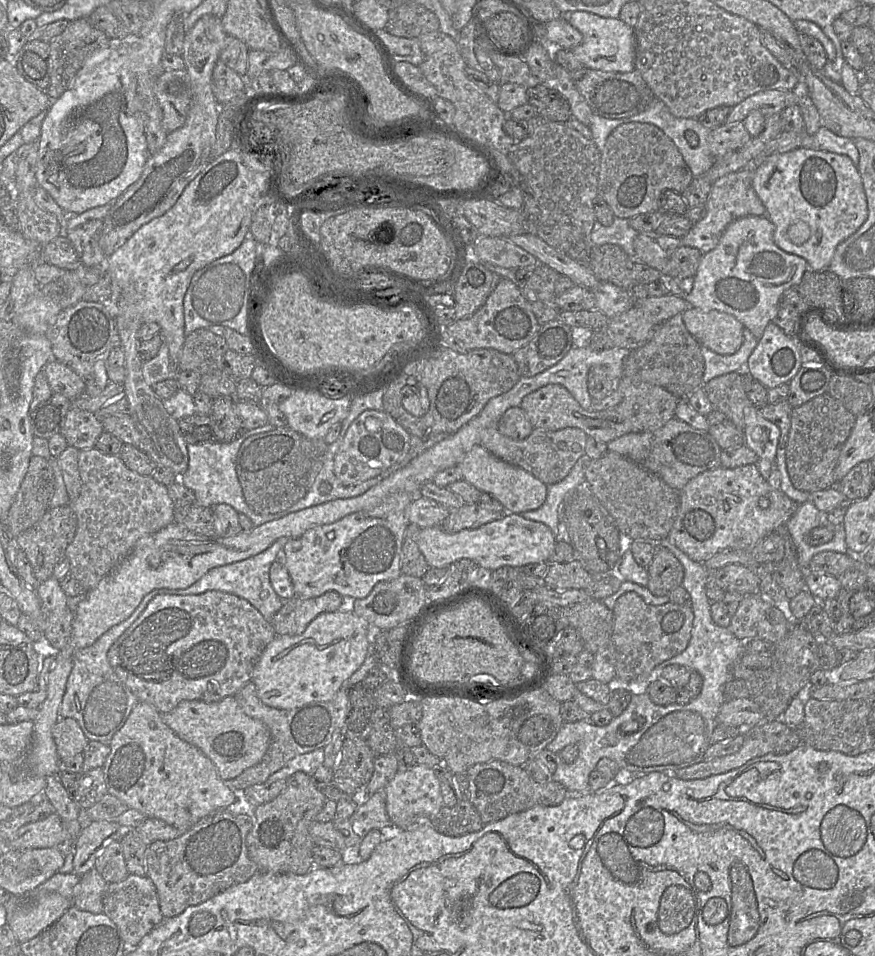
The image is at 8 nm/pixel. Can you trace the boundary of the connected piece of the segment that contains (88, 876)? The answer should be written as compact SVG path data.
M95 867L81 877L74 889L73 905L80 910L94 914L103 913L103 899L108 882Z

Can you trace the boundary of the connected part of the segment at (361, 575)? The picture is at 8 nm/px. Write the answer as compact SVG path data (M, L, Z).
M396 492L371 510L349 514L334 523L313 527L297 538L290 538L283 547L281 559L292 581L294 598L309 599L334 591L342 597L362 599L370 594L377 583L398 578L402 574L401 549L410 523L407 520L407 507L411 502L412 495Z

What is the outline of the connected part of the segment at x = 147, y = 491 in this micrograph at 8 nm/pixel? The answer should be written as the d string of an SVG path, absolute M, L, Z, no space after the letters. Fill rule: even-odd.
M96 448L80 450L78 468L82 481L81 491L79 496L69 503L77 517L77 530L73 541L66 548L65 556L70 562L69 575L78 580L84 586L86 591L88 591L94 589L101 580L110 575L119 566L119 564L131 554L139 539L160 531L172 522L175 522L175 518L174 506L168 495L167 486L158 483L152 476L142 476L137 472L130 470L126 467L119 455L106 455Z

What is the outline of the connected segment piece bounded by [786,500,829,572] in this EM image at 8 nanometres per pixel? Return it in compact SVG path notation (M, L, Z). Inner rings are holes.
M811 500L806 501L805 503L799 504L793 516L789 519L786 523L786 528L791 535L793 542L796 546L797 553L798 553L798 563L802 569L808 572L808 566L812 560L812 558L820 553L829 550L821 551L821 548L815 547L812 548L811 546L818 546L818 545L810 545L808 543L808 537L813 528L816 527L824 527L820 524L820 513L821 511L814 505Z

